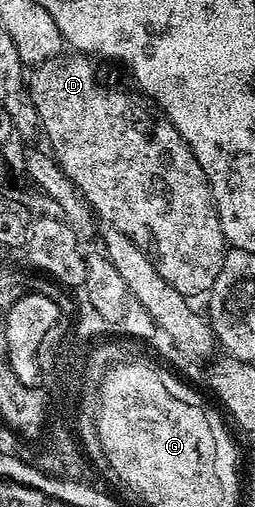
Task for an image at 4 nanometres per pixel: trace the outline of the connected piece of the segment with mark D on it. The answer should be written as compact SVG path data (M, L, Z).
M77 51L71 52L69 55L71 57L59 55L52 58L51 61L33 66L31 73L34 74L31 77L29 74L28 77L30 98L38 112L38 124L44 137L46 133L47 139L50 140L49 152L58 160L58 166L66 172L68 179L72 179L72 183L85 198L86 204L90 206L91 210L101 220L112 223L112 227L120 227L120 231L124 231L124 235L128 235L128 239L132 239L136 243L136 247L140 247L146 252L148 259L152 259L156 271L160 271L160 275L164 275L164 279L168 279L168 283L172 283L172 287L176 287L176 291L180 291L188 299L195 299L194 297L200 296L201 293L202 296L209 294L210 289L216 283L216 275L220 275L220 267L224 267L228 246L224 231L220 227L216 203L210 190L210 180L204 175L200 163L196 163L196 155L192 155L190 144L182 138L180 131L176 131L176 127L168 120L165 112L155 105L145 93L134 87L129 89L122 82L122 77L113 69L113 67L115 68L113 64Z

